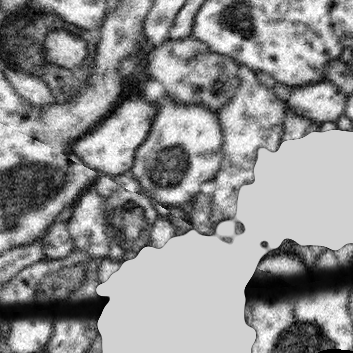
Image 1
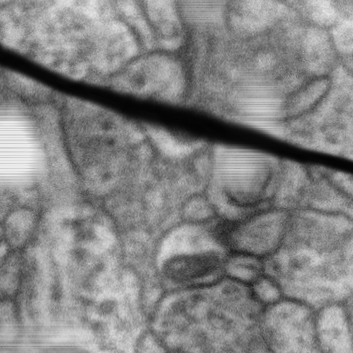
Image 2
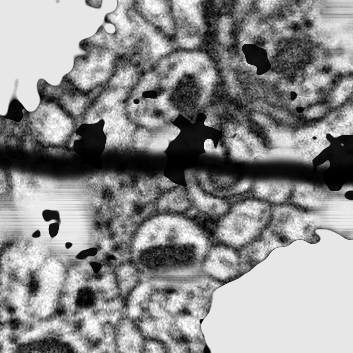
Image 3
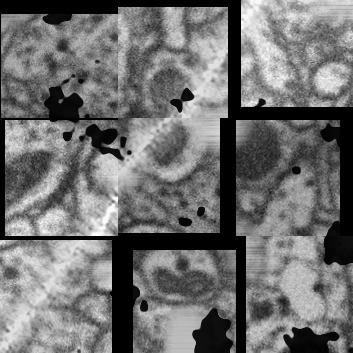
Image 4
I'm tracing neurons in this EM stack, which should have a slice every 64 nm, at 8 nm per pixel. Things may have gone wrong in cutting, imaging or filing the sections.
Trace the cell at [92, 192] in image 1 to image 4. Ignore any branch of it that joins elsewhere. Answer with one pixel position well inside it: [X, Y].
[55, 220]

